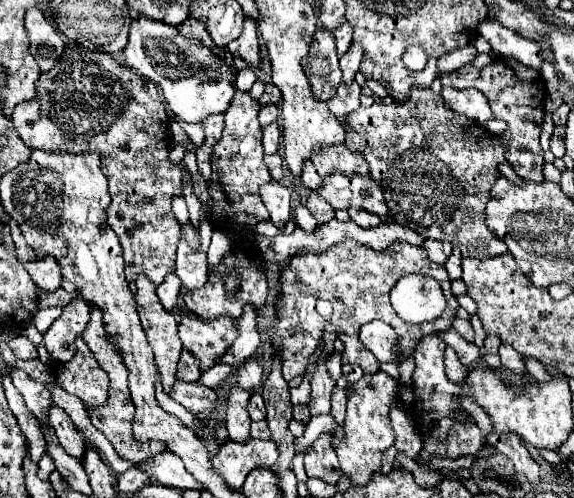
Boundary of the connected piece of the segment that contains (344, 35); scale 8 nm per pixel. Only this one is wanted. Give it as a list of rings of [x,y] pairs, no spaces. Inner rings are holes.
[[[344,22],[342,26],[338,26],[338,30],[332,30],[332,34],[334,34],[334,38],[336,38],[336,44],[340,46],[340,48],[338,48],[338,54],[346,52],[348,46],[350,46],[350,42],[352,42],[352,28]]]

